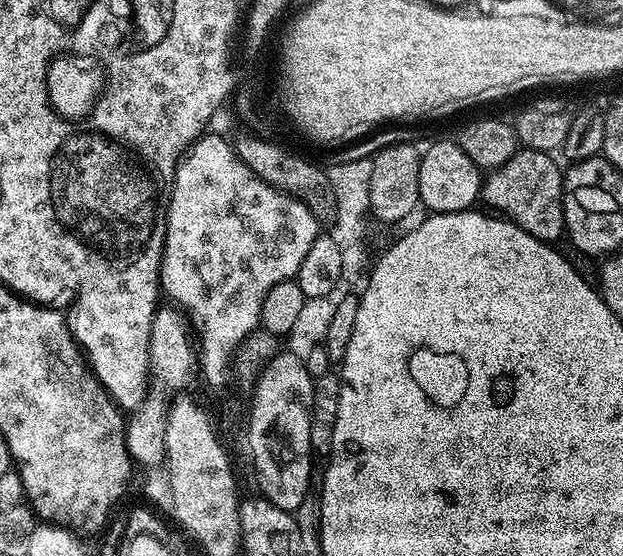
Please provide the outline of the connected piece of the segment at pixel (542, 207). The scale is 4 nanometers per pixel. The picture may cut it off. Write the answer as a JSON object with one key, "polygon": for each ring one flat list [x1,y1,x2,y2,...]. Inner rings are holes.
{"polygon":[[521,148,502,167,491,170,482,181,482,201,483,204,489,205,489,207,487,206,489,210,513,221,518,227,522,227,527,233,537,237,539,241,549,243,556,243,556,240,559,237,563,238,566,233,564,227,564,173,556,166,554,158,552,153]]}

